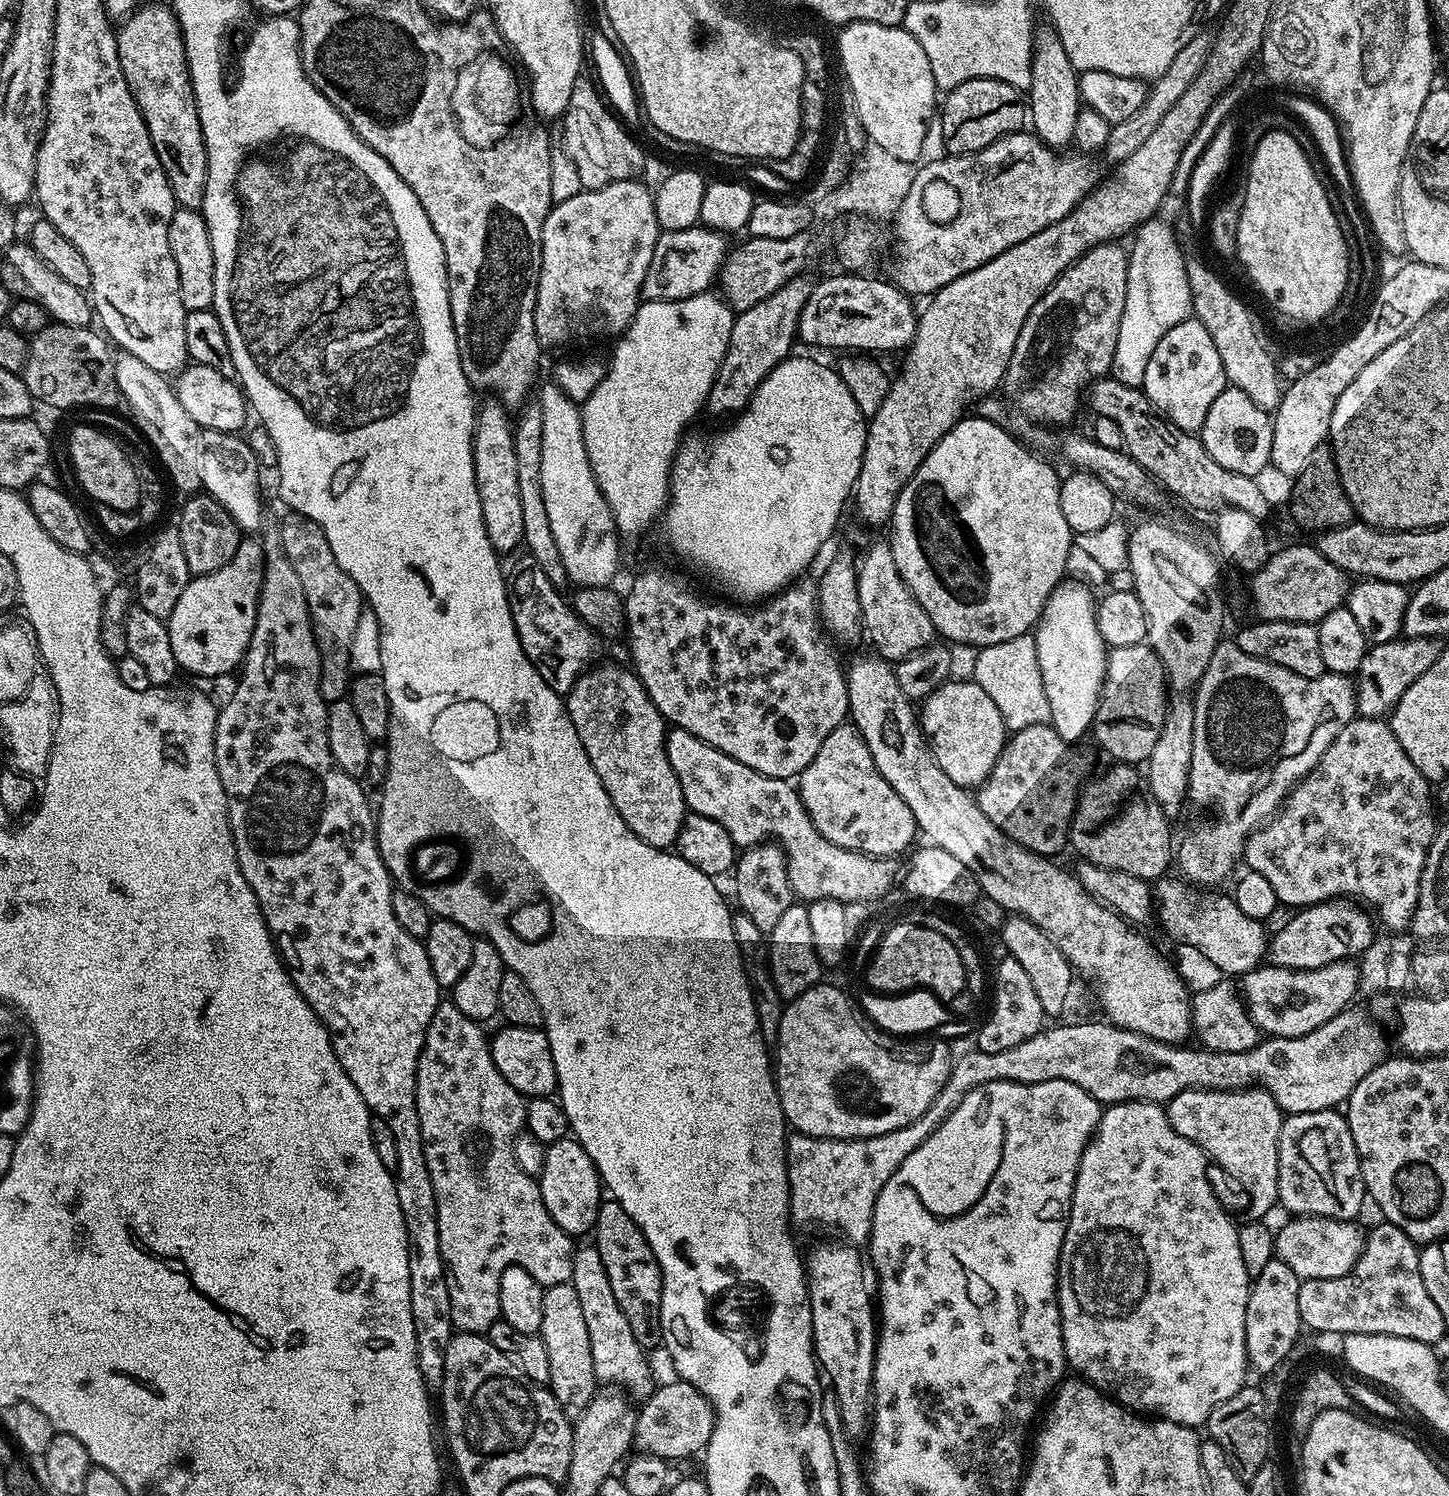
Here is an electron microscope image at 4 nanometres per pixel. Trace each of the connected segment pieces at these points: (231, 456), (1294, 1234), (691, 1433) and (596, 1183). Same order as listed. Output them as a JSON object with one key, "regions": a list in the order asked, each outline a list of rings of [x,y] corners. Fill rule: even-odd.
{"regions":[[[[204,430],[200,433],[200,441],[202,442],[201,489],[225,508],[241,533],[256,534],[256,531],[259,533],[260,518],[264,510],[264,504],[260,501],[262,467],[256,460],[247,439],[234,432]]],[[[1320,1216],[1288,1218],[1279,1229],[1275,1229],[1275,1259],[1286,1262],[1294,1274],[1302,1280],[1325,1280],[1342,1278],[1358,1262],[1364,1249],[1365,1233],[1360,1233],[1359,1223],[1351,1220],[1329,1220]]],[[[672,1378],[669,1384],[664,1384],[653,1390],[639,1405],[636,1414],[636,1429],[632,1439],[632,1448],[645,1456],[657,1456],[669,1462],[684,1460],[687,1456],[703,1453],[710,1442],[710,1434],[716,1425],[716,1415],[712,1413],[712,1401],[705,1398],[694,1386],[679,1378]]],[[[565,1138],[546,1147],[546,1162],[538,1178],[542,1202],[550,1210],[550,1218],[570,1237],[579,1238],[583,1232],[591,1233],[596,1227],[598,1210],[602,1203],[602,1181],[590,1154],[574,1138]]]]}

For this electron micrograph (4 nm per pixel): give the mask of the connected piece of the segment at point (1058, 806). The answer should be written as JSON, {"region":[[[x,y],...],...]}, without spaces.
{"region":[[[1051,723],[1027,726],[1026,729],[1013,731],[1007,737],[998,762],[994,762],[994,770],[990,770],[988,781],[980,785],[975,793],[978,806],[982,806],[982,814],[1005,832],[1010,839],[1026,846],[1040,856],[1056,858],[1056,855],[1070,844],[1072,815],[1076,809],[1076,800],[1085,783],[1084,760],[1078,753],[1072,752],[1073,745],[1061,738],[1052,729]]]}

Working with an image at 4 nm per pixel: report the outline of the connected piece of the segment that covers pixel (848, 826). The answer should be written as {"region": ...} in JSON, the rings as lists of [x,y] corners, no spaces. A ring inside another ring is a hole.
{"region":[[[851,723],[840,724],[818,746],[818,754],[798,777],[798,791],[818,834],[834,842],[834,846],[867,856],[896,858],[899,852],[907,853],[913,847],[912,839],[918,836],[910,806],[878,774],[862,734]]]}

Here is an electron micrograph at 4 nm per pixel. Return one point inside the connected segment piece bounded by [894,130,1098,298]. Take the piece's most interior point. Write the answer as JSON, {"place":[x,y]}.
{"place":[960,212]}

